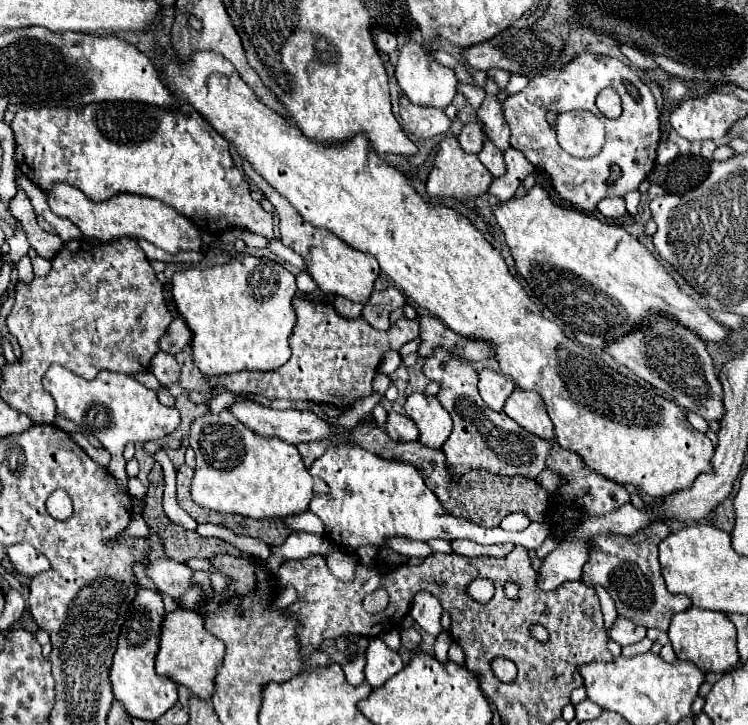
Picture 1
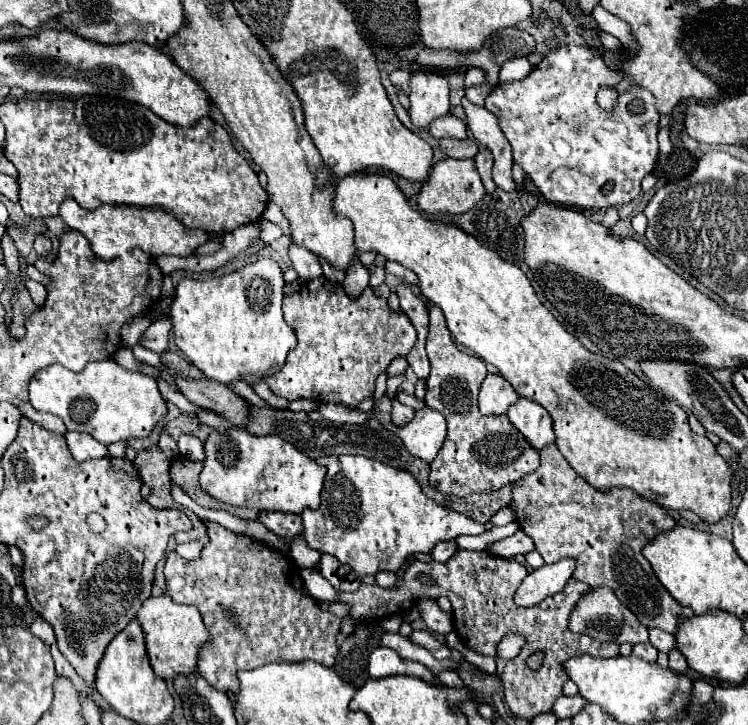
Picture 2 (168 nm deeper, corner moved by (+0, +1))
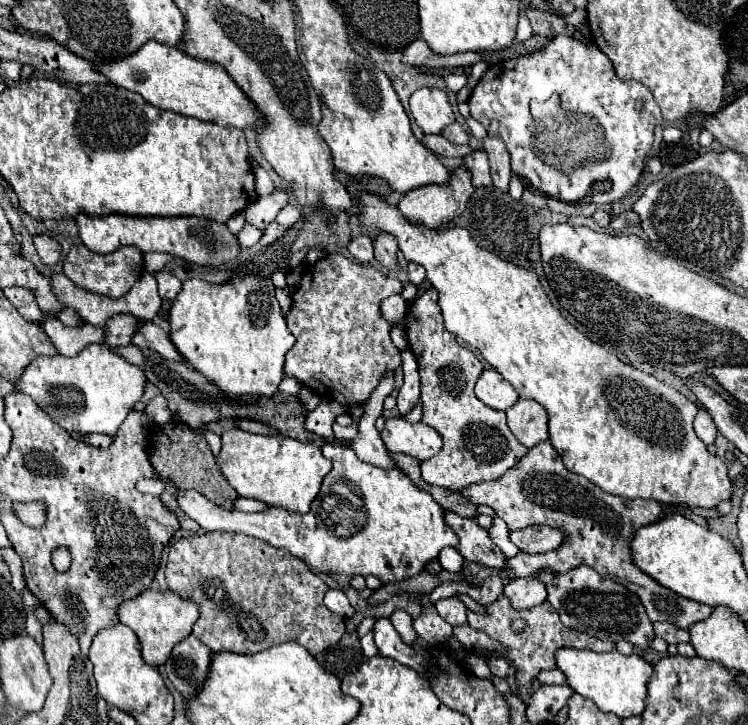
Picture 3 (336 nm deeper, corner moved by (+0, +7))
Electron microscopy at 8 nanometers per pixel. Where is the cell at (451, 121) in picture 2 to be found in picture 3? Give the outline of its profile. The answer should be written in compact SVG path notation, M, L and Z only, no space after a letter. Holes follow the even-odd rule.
M452 122L450 126L446 126L446 128L442 130L442 136L448 138L450 142L454 142L454 144L468 144L468 132L466 132L466 128L460 126L458 122Z

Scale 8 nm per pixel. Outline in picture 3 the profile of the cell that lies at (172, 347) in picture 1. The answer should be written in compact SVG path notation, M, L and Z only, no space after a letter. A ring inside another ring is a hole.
M118 314L106 324L106 346L130 346L132 336L142 324L140 318L130 314Z

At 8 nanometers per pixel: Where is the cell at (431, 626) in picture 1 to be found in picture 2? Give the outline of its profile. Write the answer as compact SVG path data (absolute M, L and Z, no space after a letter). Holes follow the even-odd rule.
M420 600L418 602L420 612L422 612L422 620L426 622L426 626L438 634L448 634L454 626L452 626L452 614L450 612L442 612L438 608L436 602L432 600Z

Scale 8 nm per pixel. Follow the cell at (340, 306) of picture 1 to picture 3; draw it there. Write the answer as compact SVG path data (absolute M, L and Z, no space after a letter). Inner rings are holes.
M360 192L358 204L360 224L368 232L386 232L394 236L404 258L426 268L426 278L438 290L438 304L446 330L476 348L482 358L516 388L520 398L532 398L548 410L550 442L570 472L588 478L608 494L622 498L652 498L666 506L688 504L716 508L718 502L732 498L732 482L726 464L718 460L718 456L712 456L706 444L694 434L692 420L698 406L652 374L620 362L614 354L578 332L552 306L532 270L510 264L480 248L464 228L430 230L424 224L410 222L396 206L388 204L384 196Z

